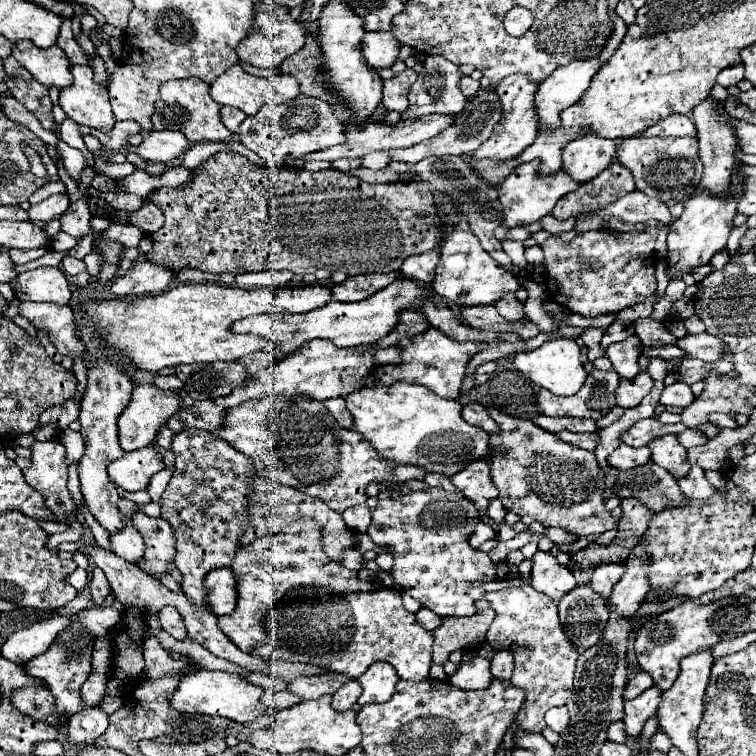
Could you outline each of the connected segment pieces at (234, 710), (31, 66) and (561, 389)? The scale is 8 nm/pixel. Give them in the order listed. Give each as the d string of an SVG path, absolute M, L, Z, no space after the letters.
M201 668L201 670L193 670L193 672L187 672L181 676L175 692L169 698L169 704L177 712L225 716L239 724L247 724L247 722L253 722L257 716L271 712L269 708L259 704L261 694L263 694L261 688L245 682L239 674L227 674L227 672L219 672L219 670Z
M21 40L13 46L15 60L27 68L37 82L51 88L65 88L73 82L71 76L71 62L65 52L53 44L51 48L35 48L29 40Z
M565 338L549 340L543 346L531 350L531 352L515 354L513 356L513 364L533 384L537 384L541 388L547 388L549 392L559 394L559 396L571 396L571 394L575 394L583 386L583 382L587 378L587 372L585 372L583 362L581 362L579 346L575 344L575 340L565 340Z

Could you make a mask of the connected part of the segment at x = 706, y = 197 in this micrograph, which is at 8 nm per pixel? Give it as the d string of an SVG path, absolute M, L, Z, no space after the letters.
M737 162L733 166L731 172L731 180L729 186L723 194L711 194L711 192L697 192L693 194L687 202L685 202L685 212L681 214L679 220L675 220L669 226L669 234L667 234L667 264L669 270L667 274L673 278L681 278L681 274L689 272L695 266L703 266L707 264L717 252L725 250L727 246L727 238L729 232L733 228L733 216L737 214L737 202L743 198L743 174L741 174L743 164Z

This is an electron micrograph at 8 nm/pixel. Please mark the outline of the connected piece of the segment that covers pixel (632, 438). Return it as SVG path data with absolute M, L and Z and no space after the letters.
M647 418L647 420L639 420L631 430L627 430L621 436L621 440L631 448L641 448L659 436L679 434L683 430L685 430L683 424L661 424L657 418Z

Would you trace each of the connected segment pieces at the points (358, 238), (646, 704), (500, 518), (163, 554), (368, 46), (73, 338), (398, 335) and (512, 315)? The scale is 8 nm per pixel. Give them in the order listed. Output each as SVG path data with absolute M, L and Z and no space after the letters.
M231 150L217 152L209 160L201 162L185 184L155 190L149 196L149 202L161 208L165 226L151 234L153 250L147 252L147 260L171 268L171 272L181 268L195 268L213 274L291 270L301 276L319 268L329 272L339 270L347 276L397 272L407 256L439 248L445 232L443 224L439 224L433 192L421 180L367 184L333 168L309 172L305 168L257 166L243 154Z
M651 686L651 688L645 690L643 694L639 694L637 698L625 702L623 722L625 722L625 732L627 732L627 736L633 736L633 738L639 736L643 724L645 724L651 716L655 716L655 712L659 710L661 700L663 700L663 690L659 690L657 686Z
M499 498L494 499L492 503L489 505L489 507L487 508L488 517L499 523L505 522L506 513L507 510L504 508Z
M135 512L133 524L145 540L145 554L143 560L139 560L139 568L159 580L159 576L169 574L169 570L175 568L175 536L171 524L161 516L151 518L143 512Z
M367 32L363 36L363 56L375 70L391 68L399 56L401 44L391 32Z
M21 302L21 314L31 320L37 328L45 330L53 344L57 346L57 352L69 358L83 356L85 358L85 344L77 336L75 330L75 318L71 306L59 306L59 304L47 304L47 302Z
M415 310L401 312L401 316L399 316L399 324L397 324L395 330L391 332L391 336L385 336L385 338L379 342L379 346L381 346L381 348L397 346L403 338L415 338L415 336L423 334L427 326L429 326L429 322L427 322L425 314L415 312Z
M505 294L501 300L497 300L493 304L497 308L497 312L501 316L505 316L507 320L523 320L525 318L525 312L523 312L523 304L515 298L515 294Z

